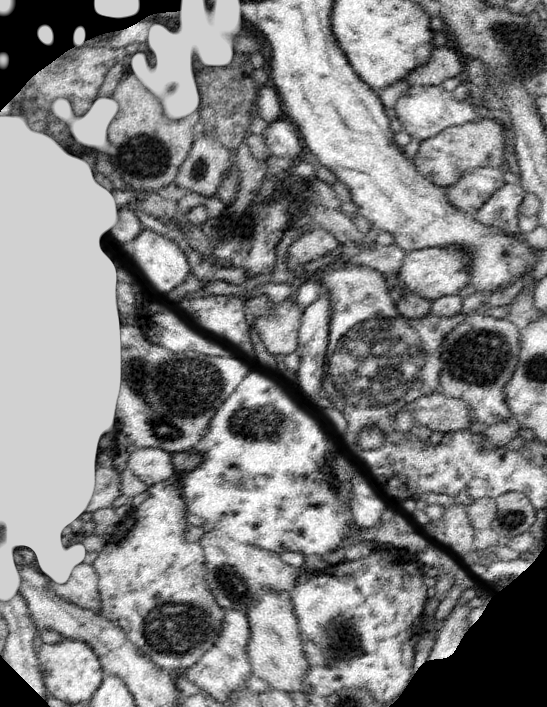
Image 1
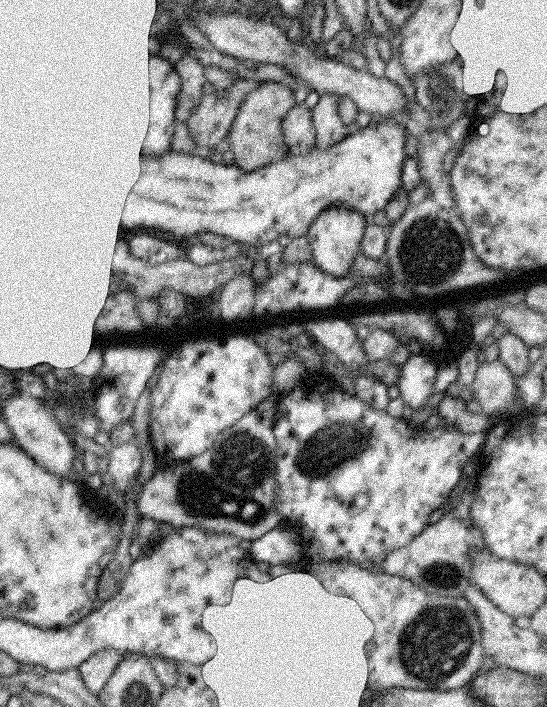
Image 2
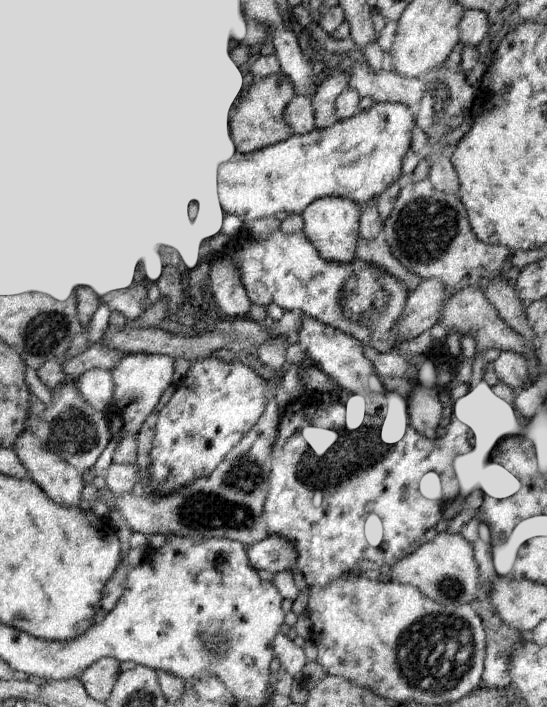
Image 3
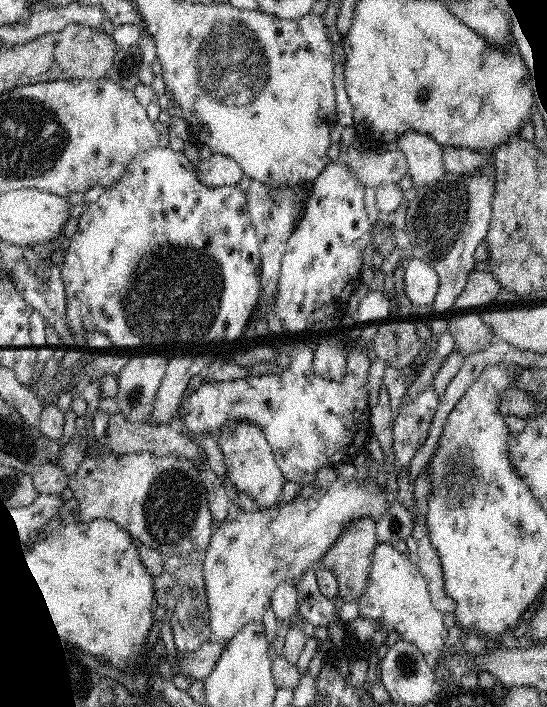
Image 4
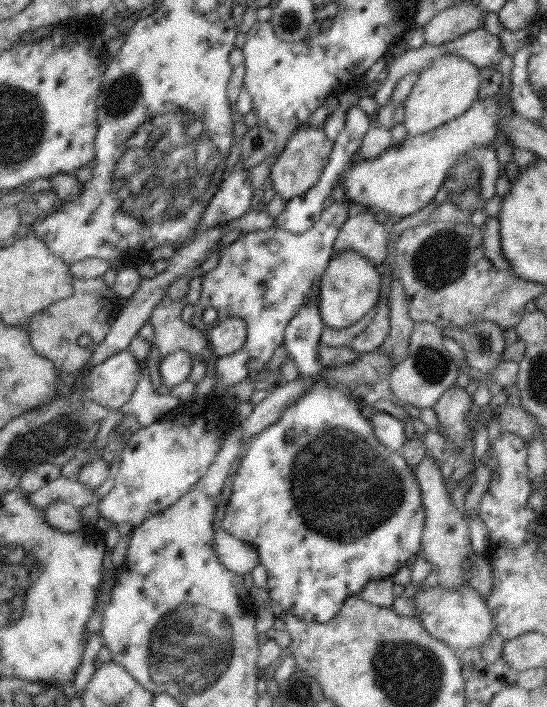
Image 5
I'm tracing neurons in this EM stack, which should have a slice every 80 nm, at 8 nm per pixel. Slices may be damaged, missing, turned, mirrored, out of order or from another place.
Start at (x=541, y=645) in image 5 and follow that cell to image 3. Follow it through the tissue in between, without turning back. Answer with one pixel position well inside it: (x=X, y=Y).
(x=521, y=605)

